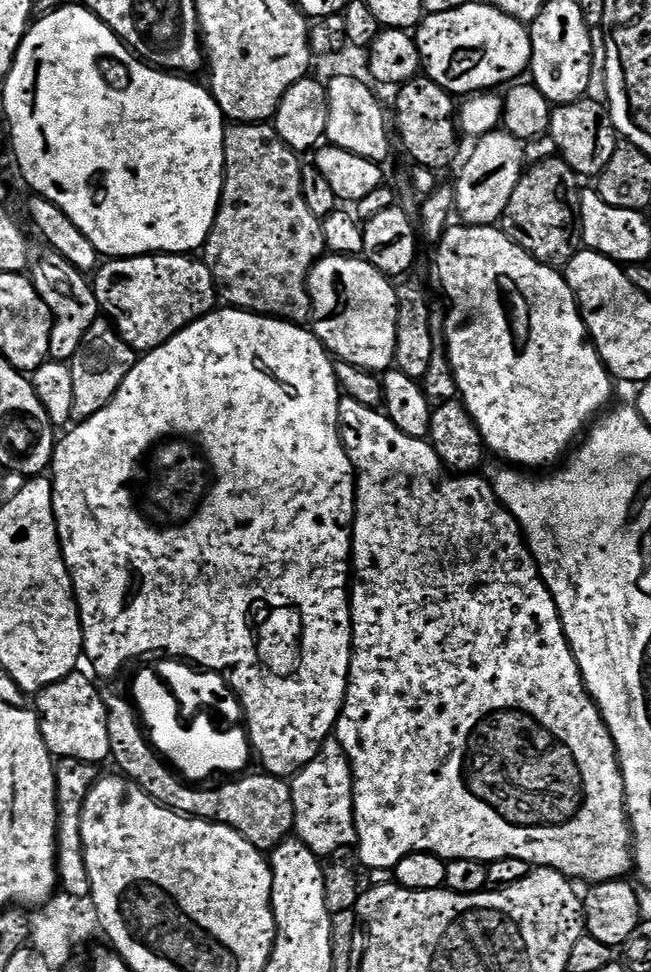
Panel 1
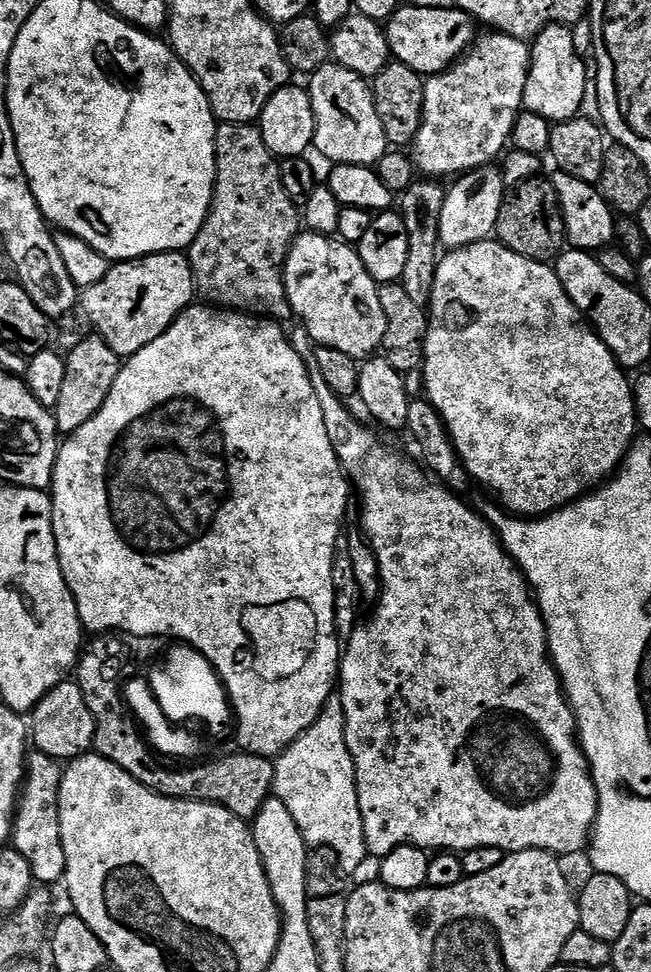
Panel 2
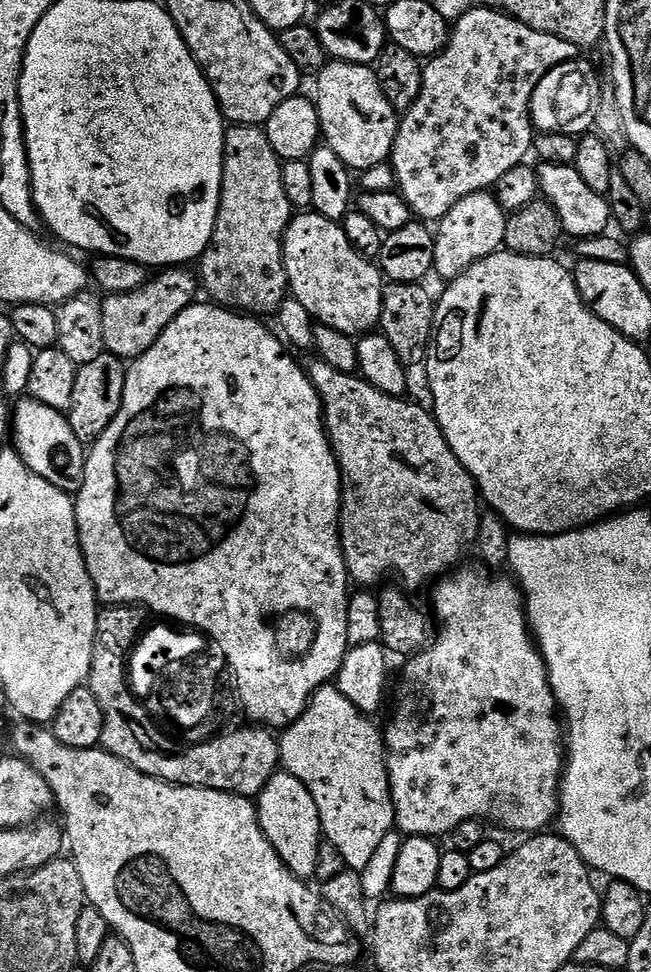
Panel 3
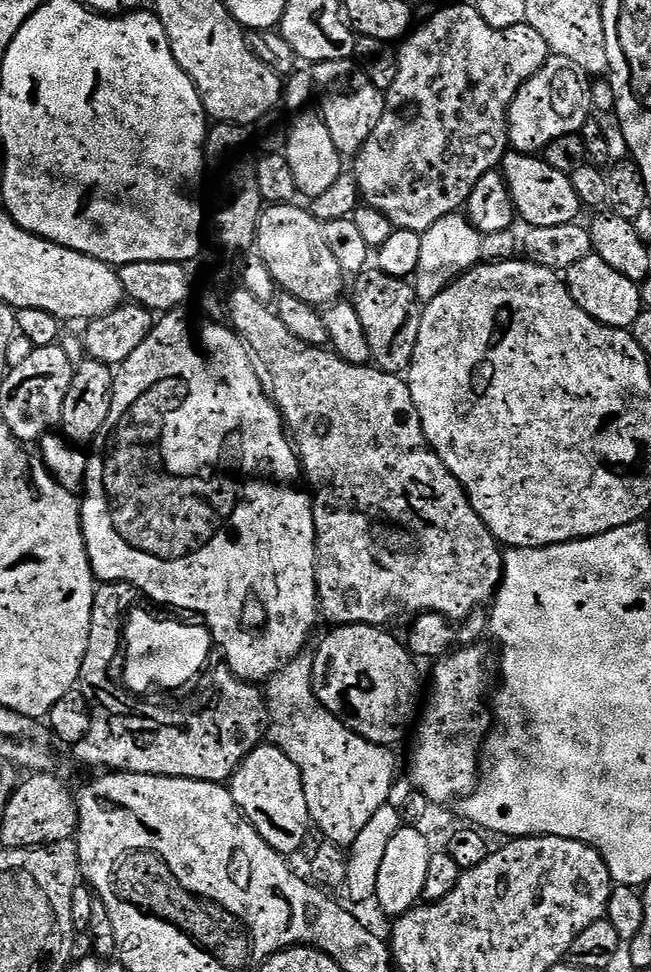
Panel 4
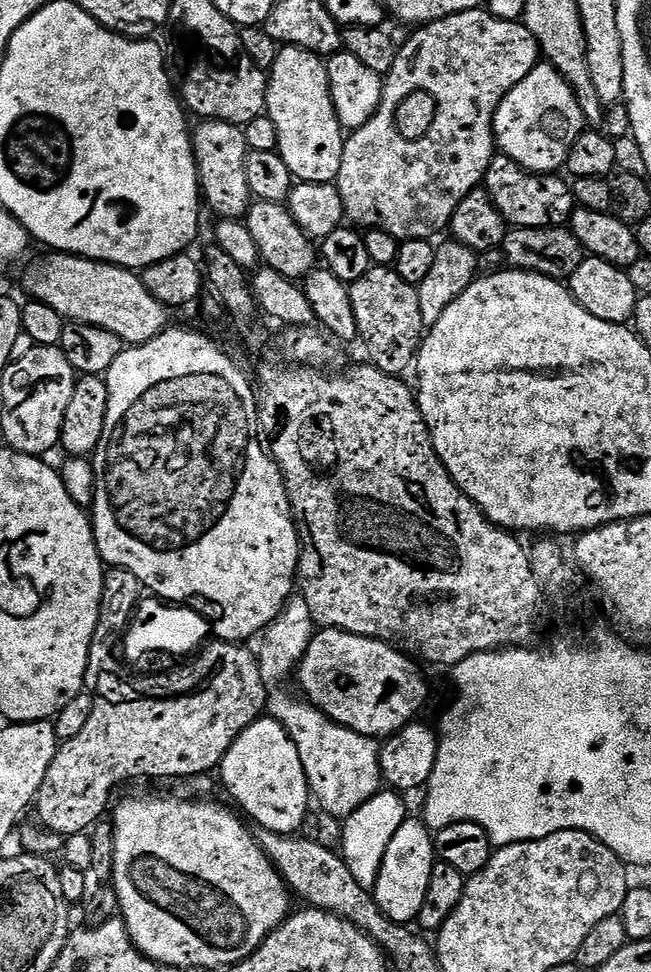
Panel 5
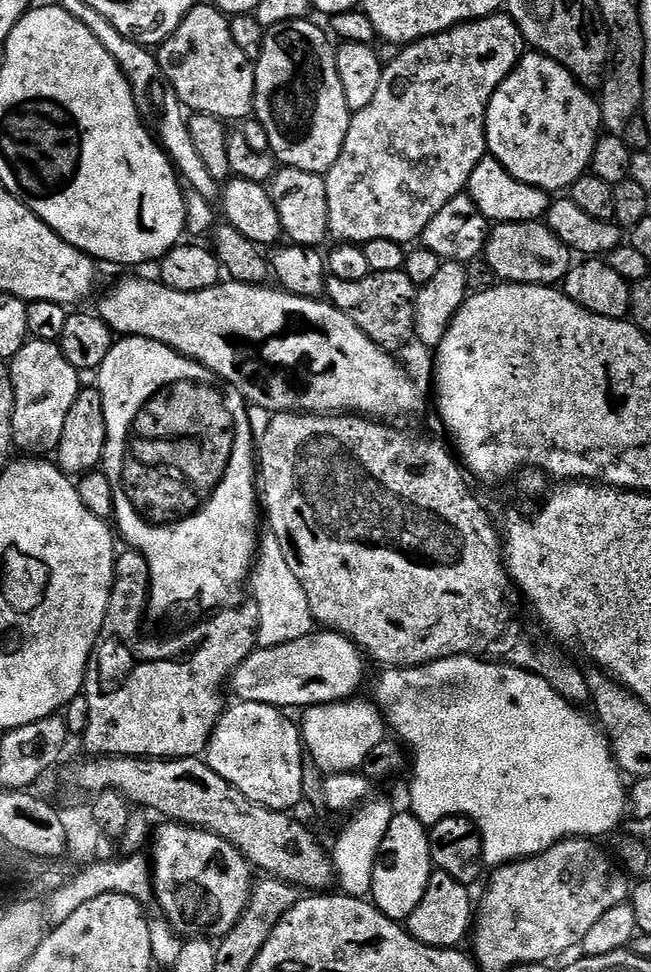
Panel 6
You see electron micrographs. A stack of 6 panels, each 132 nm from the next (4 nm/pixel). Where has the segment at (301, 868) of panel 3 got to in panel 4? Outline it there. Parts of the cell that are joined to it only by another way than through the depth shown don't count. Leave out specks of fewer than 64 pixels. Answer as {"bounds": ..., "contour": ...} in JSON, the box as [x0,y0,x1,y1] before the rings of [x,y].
{"bounds":[230,742,310,857],"contour":[[[271,742],[259,744],[246,759],[240,764],[240,769],[232,775],[230,791],[234,802],[241,808],[254,830],[258,830],[261,838],[268,843],[274,851],[281,856],[291,857],[291,852],[296,852],[304,844],[304,839],[310,832],[310,821],[308,819],[308,807],[306,806],[306,790],[302,786],[302,774],[298,774],[298,766],[282,754]]]}

